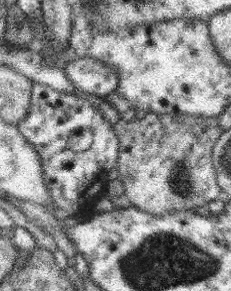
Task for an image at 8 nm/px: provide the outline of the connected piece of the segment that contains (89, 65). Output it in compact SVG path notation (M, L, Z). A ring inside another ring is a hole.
M76 57L62 67L70 84L74 84L74 90L78 88L78 92L105 97L118 86L116 70L100 60Z

